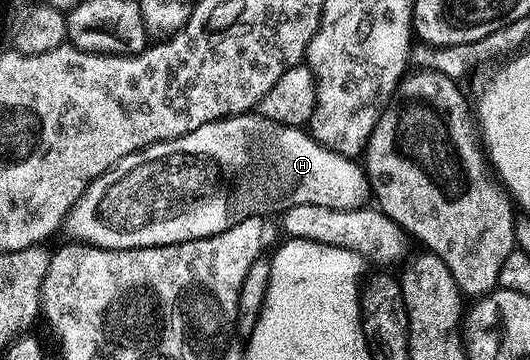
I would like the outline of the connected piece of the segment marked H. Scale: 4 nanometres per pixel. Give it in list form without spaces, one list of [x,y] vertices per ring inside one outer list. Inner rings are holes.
[[[259,112],[235,114],[233,118],[220,118],[216,122],[202,124],[202,128],[194,128],[194,132],[190,132],[181,138],[156,142],[152,146],[147,146],[144,150],[139,150],[130,156],[126,156],[118,164],[111,166],[105,174],[98,176],[88,186],[87,192],[76,202],[76,206],[68,214],[66,230],[72,233],[71,237],[73,239],[93,246],[105,246],[111,250],[129,250],[130,248],[178,244],[186,240],[198,240],[206,236],[214,236],[218,232],[226,232],[226,228],[234,228],[234,224],[238,224],[247,218],[268,216],[271,210],[277,209],[276,211],[279,211],[281,208],[287,207],[289,203],[293,206],[298,204],[318,204],[326,208],[354,210],[363,207],[367,203],[364,201],[369,201],[370,198],[370,187],[365,167],[361,163],[359,166],[358,163],[359,161],[342,156],[328,146],[324,146],[317,138],[312,137],[307,129],[299,126],[284,126],[280,122],[264,117]]]

